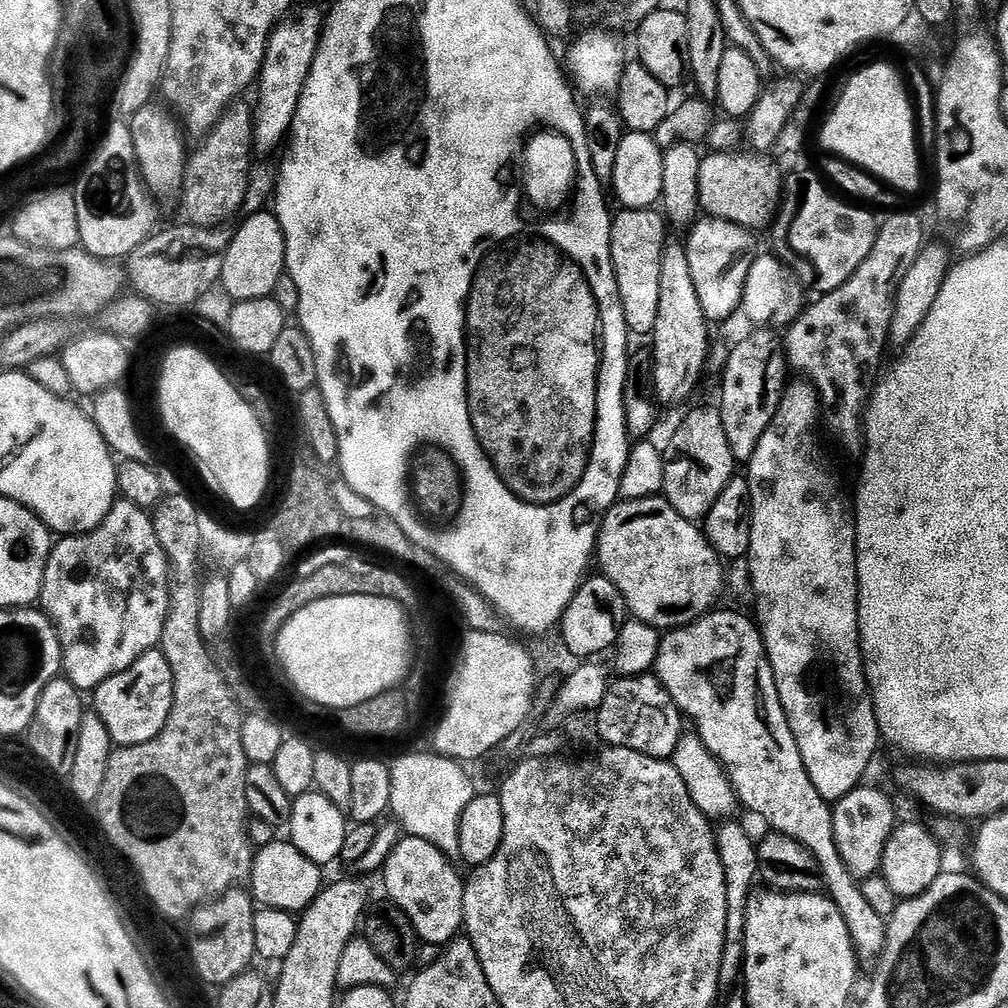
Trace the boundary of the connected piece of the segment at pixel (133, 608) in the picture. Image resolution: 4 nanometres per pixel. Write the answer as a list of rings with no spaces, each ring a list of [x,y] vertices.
[[[120,498],[110,510],[110,514],[94,531],[82,536],[65,536],[53,543],[52,553],[46,562],[46,574],[42,578],[42,590],[38,604],[60,636],[60,645],[64,655],[63,675],[82,694],[91,693],[102,682],[106,682],[106,678],[114,678],[114,674],[122,674],[122,670],[134,666],[134,662],[139,656],[153,651],[159,645],[162,623],[162,553],[160,545],[156,542],[156,531],[152,522],[153,517],[145,509]]]

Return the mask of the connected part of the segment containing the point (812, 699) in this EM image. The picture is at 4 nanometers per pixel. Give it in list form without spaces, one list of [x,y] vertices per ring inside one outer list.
[[[800,382],[787,387],[780,399],[778,410],[766,426],[766,434],[758,442],[758,450],[746,461],[746,479],[750,486],[750,502],[752,503],[752,521],[750,522],[750,550],[747,560],[752,575],[755,592],[755,619],[764,637],[764,649],[774,674],[774,682],[778,686],[778,698],[782,702],[782,710],[786,714],[786,722],[794,734],[794,742],[798,742],[798,750],[802,754],[802,762],[806,766],[806,774],[810,774],[810,782],[814,782],[814,790],[829,802],[840,801],[856,788],[861,787],[864,775],[876,756],[876,747],[882,744],[880,727],[874,714],[872,695],[868,693],[868,679],[864,673],[864,659],[860,653],[860,631],[858,630],[858,570],[856,569],[856,521],[850,496],[844,493],[840,480],[828,469],[824,456],[820,453],[820,444],[816,441],[816,424],[821,423],[822,402],[811,384]]]

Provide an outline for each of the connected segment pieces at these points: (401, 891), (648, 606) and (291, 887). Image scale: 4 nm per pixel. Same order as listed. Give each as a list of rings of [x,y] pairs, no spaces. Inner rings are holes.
[[[405,835],[394,846],[393,852],[382,869],[384,876],[384,888],[388,891],[388,900],[404,912],[406,918],[411,922],[417,937],[426,944],[439,944],[447,946],[457,936],[461,935],[464,926],[464,885],[456,873],[457,865],[448,859],[438,846],[426,842],[417,836]]]
[[[663,495],[613,504],[600,523],[595,555],[599,571],[622,590],[629,613],[661,630],[684,628],[707,616],[726,588],[722,557],[710,546],[701,525],[682,518]]]
[[[276,838],[255,853],[250,877],[250,895],[257,905],[302,914],[326,886],[324,872],[321,865],[310,862],[310,858],[306,858],[306,854],[302,854],[302,850],[295,848],[287,839]]]

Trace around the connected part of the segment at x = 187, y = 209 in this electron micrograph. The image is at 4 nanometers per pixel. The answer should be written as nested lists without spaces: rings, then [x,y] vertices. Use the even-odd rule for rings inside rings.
[[[233,102],[225,109],[211,132],[203,137],[204,145],[187,157],[184,166],[184,212],[187,223],[200,228],[214,228],[229,223],[228,219],[243,209],[248,178],[254,167],[254,108],[251,103]]]

